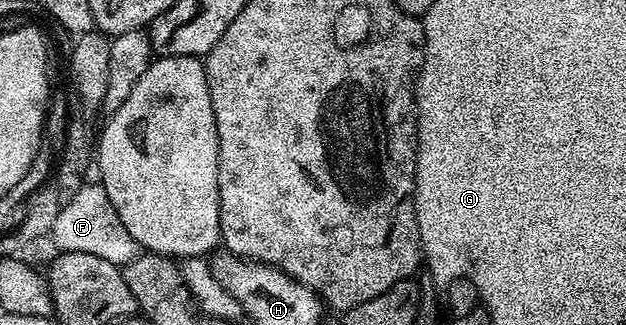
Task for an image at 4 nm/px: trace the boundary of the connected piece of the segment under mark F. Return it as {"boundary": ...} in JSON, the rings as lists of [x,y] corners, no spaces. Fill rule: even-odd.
{"boundary":[[[84,184],[61,208],[57,220],[49,235],[49,242],[52,242],[59,252],[87,252],[89,256],[101,256],[101,260],[109,260],[109,264],[117,267],[127,266],[141,253],[141,248],[133,236],[129,236],[129,228],[121,224],[121,216],[117,216],[117,208],[109,200],[105,188],[101,184]]]}

